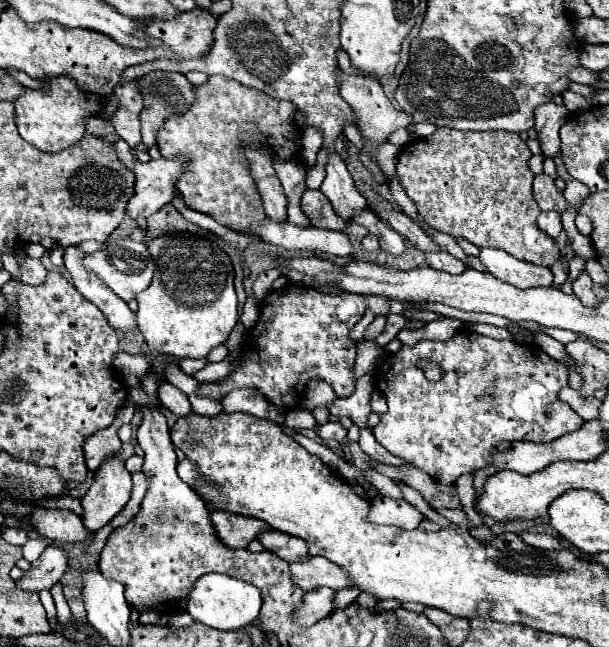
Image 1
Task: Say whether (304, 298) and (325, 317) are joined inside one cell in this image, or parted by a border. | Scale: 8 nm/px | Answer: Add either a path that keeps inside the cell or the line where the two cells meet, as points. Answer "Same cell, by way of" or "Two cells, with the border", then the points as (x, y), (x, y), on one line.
Same cell, by way of (317, 301)

